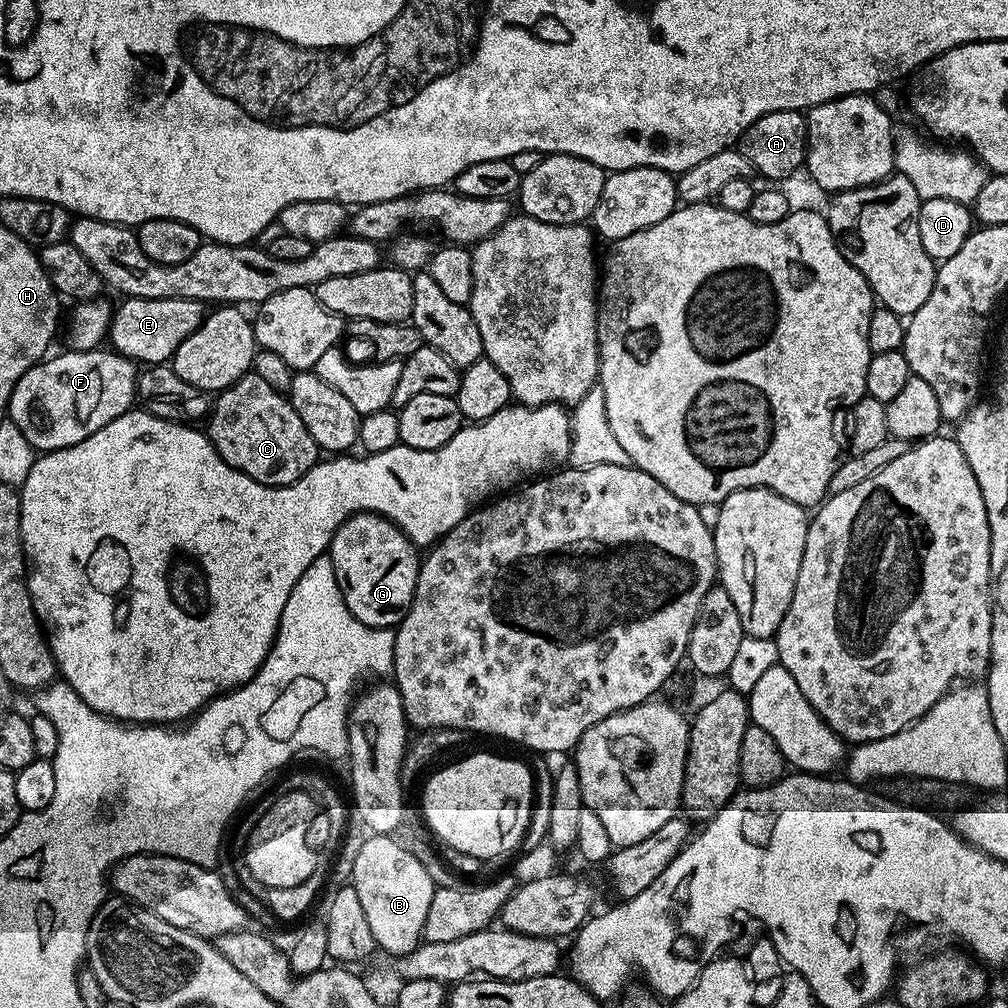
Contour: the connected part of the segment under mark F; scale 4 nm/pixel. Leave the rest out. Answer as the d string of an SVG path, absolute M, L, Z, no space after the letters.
M64 350L61 356L49 355L32 365L14 386L12 396L8 400L6 409L7 419L22 430L26 442L37 453L57 452L59 448L69 448L102 430L114 418L129 411L132 402L137 399L138 365L134 360L127 360L125 356L111 350L93 350L90 352L74 352Z

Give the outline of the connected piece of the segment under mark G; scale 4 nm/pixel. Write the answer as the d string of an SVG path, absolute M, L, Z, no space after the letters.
M358 512L334 534L330 545L330 563L334 566L338 586L344 595L346 606L368 628L390 628L395 629L400 620L407 614L412 605L414 590L420 573L420 562L422 559L417 545L409 540L405 532L397 524L387 520L385 516L378 516L375 512Z

